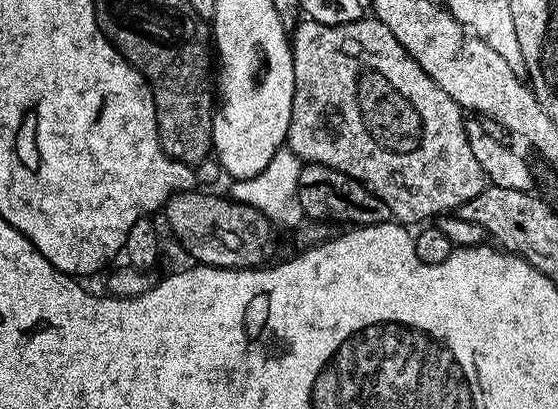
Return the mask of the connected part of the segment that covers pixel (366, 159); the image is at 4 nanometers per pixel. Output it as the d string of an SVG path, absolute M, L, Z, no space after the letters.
M364 17L349 25L321 25L317 21L304 18L295 26L289 42L293 57L295 88L286 146L304 164L325 165L329 169L337 169L353 177L358 183L365 184L370 191L377 193L377 197L381 197L381 201L385 201L385 205L389 205L392 216L404 225L419 222L422 224L424 221L431 221L440 215L454 212L462 203L477 197L477 193L481 193L483 188L488 186L487 174L481 169L481 165L477 165L477 157L473 157L473 149L469 149L464 108L459 107L457 101L453 101L453 97L449 97L449 93L445 93L445 89L441 89L441 85L437 85L437 81L429 77L429 73L425 73L425 69L421 69L421 65L403 48L401 41L397 41L397 37L389 33L389 29L380 19Z

